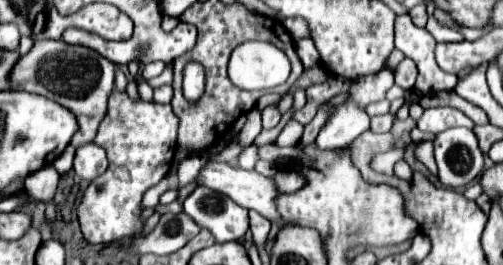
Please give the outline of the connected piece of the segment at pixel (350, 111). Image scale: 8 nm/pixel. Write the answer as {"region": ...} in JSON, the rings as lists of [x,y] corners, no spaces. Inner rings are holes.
{"region":[[[344,102],[334,108],[334,114],[328,118],[328,122],[322,126],[316,144],[322,150],[334,150],[342,148],[354,138],[358,138],[362,132],[370,128],[370,116],[362,106],[356,102]]]}

